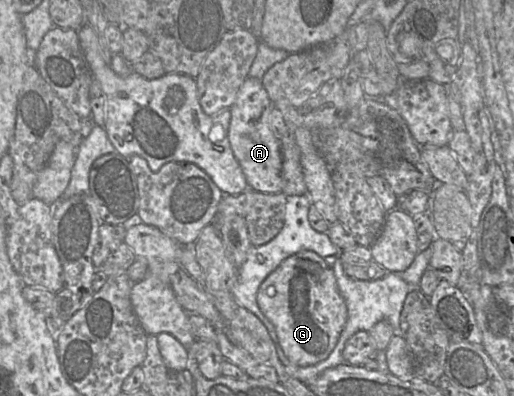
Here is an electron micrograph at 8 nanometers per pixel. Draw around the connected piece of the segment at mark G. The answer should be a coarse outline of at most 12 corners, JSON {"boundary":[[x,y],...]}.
{"boundary":[[286,258],[257,293],[297,366],[335,348],[347,321],[333,270]]}

